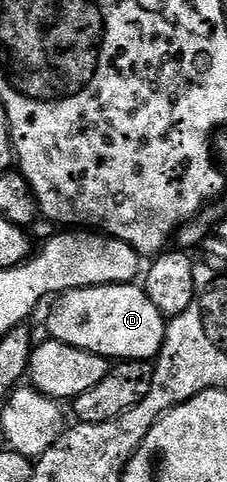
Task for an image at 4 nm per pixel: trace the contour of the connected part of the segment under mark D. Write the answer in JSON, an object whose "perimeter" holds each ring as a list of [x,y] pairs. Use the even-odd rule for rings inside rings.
{"perimeter":[[[110,284],[108,286],[84,286],[82,290],[67,290],[64,294],[56,299],[57,302],[53,306],[53,311],[49,314],[47,325],[49,328],[50,339],[54,342],[62,342],[63,344],[71,344],[75,348],[83,348],[92,354],[98,354],[110,360],[153,360],[161,353],[161,348],[165,344],[165,332],[167,329],[167,319],[165,315],[159,312],[159,308],[145,294],[144,289],[137,284]]]}

